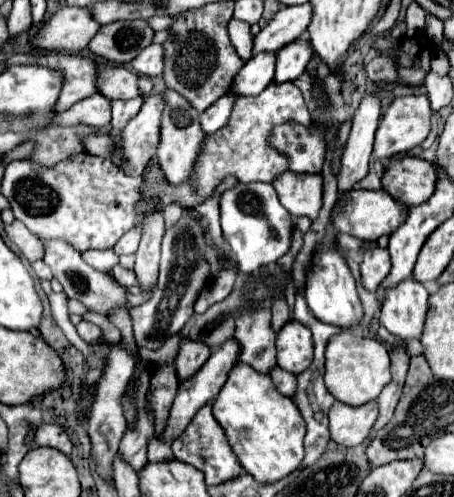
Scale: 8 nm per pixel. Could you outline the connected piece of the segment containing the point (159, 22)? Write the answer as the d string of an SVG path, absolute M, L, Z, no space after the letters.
M153 16L148 19L148 23L154 31L161 31L170 28L174 18L174 16Z

